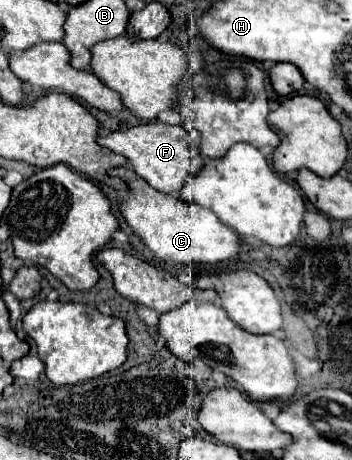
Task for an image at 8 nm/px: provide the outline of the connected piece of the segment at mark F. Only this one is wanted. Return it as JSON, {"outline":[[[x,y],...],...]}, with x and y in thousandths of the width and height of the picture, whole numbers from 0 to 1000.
{"outline":[[[429,265],[315,287],[304,296],[276,296],[276,309],[321,326],[327,335],[355,339],[361,352],[378,361],[378,370],[412,396],[423,396],[423,404],[469,422],[503,422],[514,413],[514,400],[526,400],[526,387],[554,378],[577,361],[577,348],[560,330],[560,291],[537,291],[520,274]]]}

